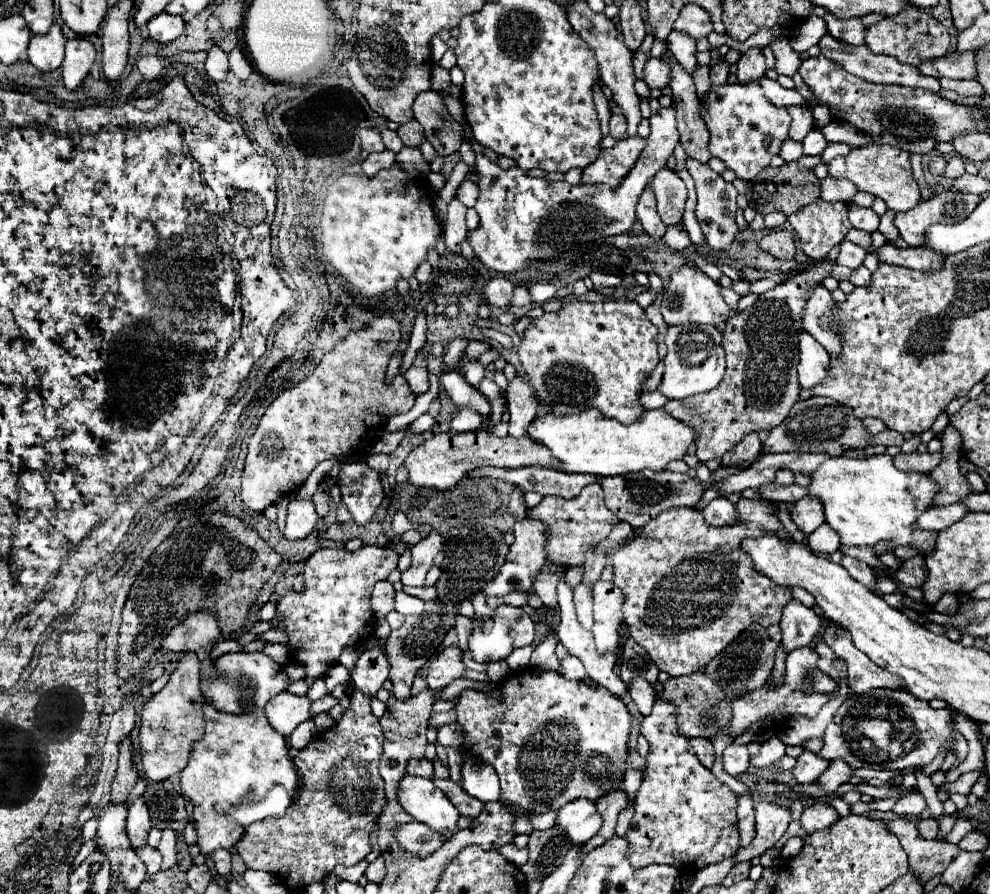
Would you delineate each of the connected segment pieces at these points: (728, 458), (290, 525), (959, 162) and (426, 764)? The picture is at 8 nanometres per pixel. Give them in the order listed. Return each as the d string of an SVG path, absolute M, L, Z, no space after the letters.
M747 435L747 439L743 439L743 443L739 443L739 447L735 447L735 451L729 451L723 457L723 467L737 467L741 463L751 463L761 455L761 441L757 435Z
M293 499L287 509L285 539L287 541L301 541L315 529L315 525L317 525L317 513L315 513L313 501Z
M959 155L949 157L947 169L945 169L945 177L947 177L947 179L953 179L953 177L963 175L963 173L965 173L965 167L963 167L963 165L965 165L965 163L963 163L963 159L961 159Z
M411 759L411 763L407 763L407 775L431 779L433 777L433 763L429 759Z

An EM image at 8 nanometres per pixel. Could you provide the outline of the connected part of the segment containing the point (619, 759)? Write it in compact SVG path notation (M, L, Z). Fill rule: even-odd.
M537 669L513 673L503 681L501 689L501 697L489 697L475 689L463 689L453 711L457 713L457 723L465 733L465 741L461 745L465 755L481 759L497 771L501 779L499 803L503 807L525 813L547 813L551 809L559 811L573 799L597 801L599 797L619 789L627 771L627 743L631 729L631 715L619 697L611 695L603 687L569 681L557 671Z

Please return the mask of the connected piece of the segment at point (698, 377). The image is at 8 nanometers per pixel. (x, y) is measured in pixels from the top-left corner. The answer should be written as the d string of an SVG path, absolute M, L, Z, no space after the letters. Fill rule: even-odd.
M669 327L665 373L657 387L667 399L685 399L697 393L713 391L725 373L725 353L721 347L721 331L717 327Z

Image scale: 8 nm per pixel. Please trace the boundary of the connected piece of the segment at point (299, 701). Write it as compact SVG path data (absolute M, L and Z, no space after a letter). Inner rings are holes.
M279 693L267 703L265 715L267 715L271 727L287 737L299 723L311 719L309 705L311 705L311 701L307 697Z

